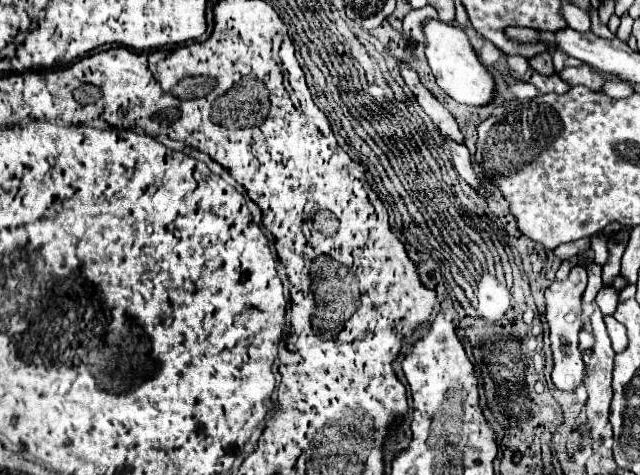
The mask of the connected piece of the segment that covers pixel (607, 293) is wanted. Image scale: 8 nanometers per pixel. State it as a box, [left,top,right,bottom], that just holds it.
[596,287,618,315]

